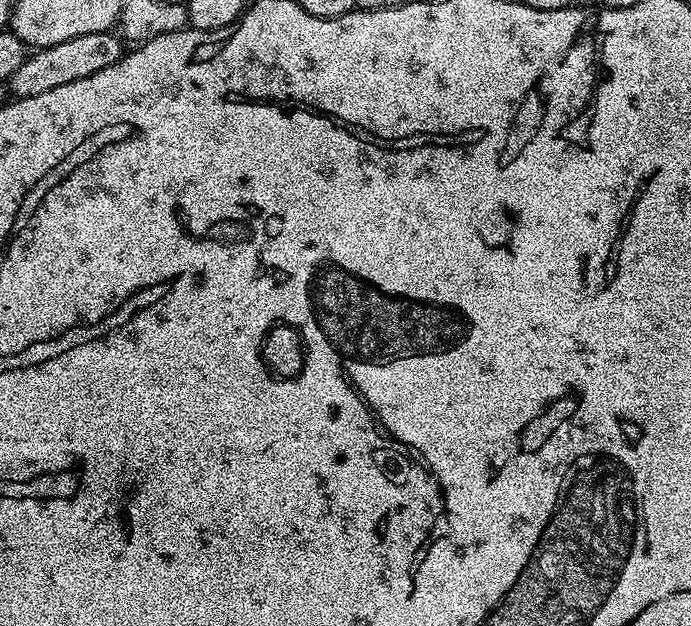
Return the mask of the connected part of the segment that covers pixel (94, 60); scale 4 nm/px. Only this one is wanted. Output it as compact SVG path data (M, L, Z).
M115 31L82 34L79 38L58 42L58 46L37 48L24 59L18 70L14 70L10 81L11 95L16 98L34 98L34 94L47 94L57 86L78 82L78 78L90 78L90 74L98 74L98 70L114 66L114 62L121 60L125 51L125 41Z

